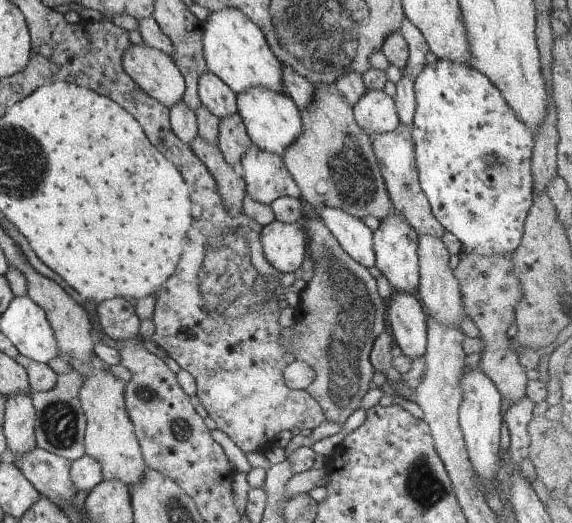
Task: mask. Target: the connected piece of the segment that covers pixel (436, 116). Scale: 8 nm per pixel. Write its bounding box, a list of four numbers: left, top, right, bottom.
[410,59,534,256]

